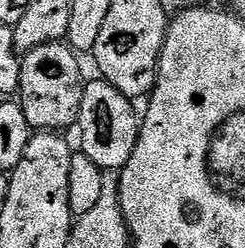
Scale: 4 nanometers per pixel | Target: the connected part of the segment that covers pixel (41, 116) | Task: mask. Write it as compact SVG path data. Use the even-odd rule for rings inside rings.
M65 41L49 42L40 48L32 48L22 54L22 71L17 97L28 116L28 124L34 132L66 132L80 116L80 104L84 100L87 79L82 78L79 55Z

